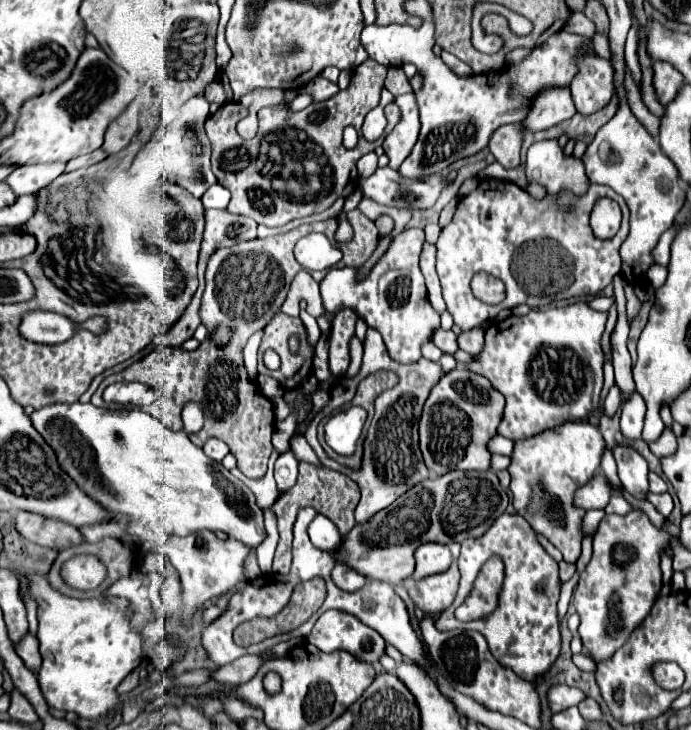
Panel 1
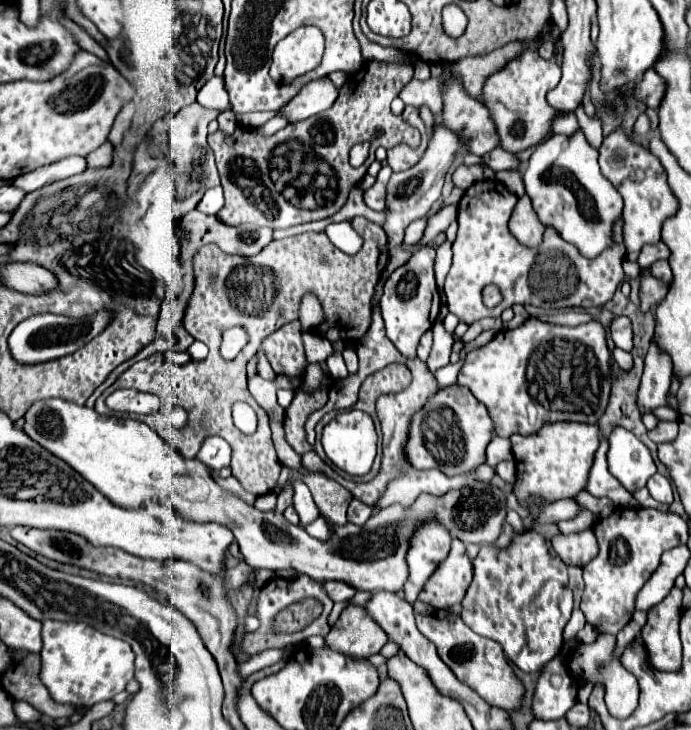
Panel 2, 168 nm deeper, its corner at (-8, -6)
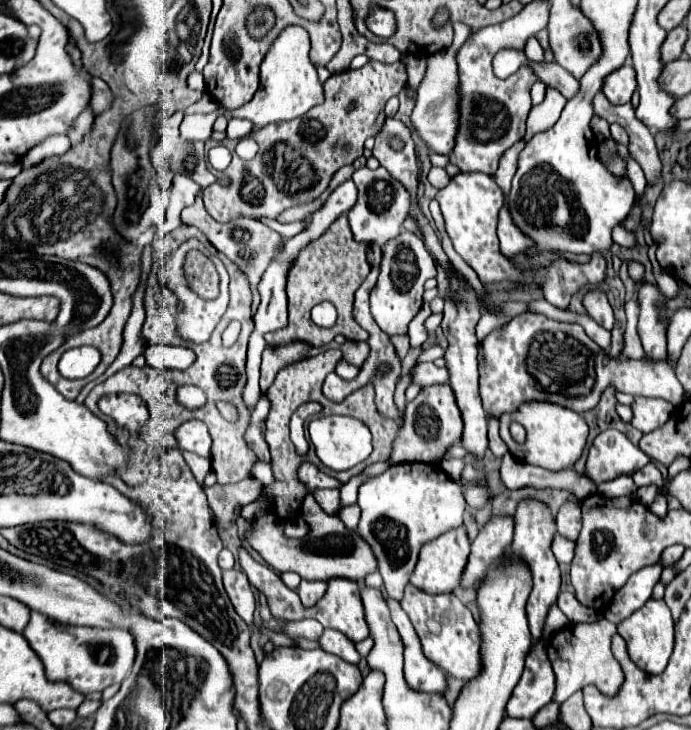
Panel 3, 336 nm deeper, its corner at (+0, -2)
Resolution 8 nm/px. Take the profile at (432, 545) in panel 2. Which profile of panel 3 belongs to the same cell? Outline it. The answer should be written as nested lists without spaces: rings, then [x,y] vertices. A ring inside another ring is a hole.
[[[397,464],[359,486],[361,520],[357,532],[371,542],[379,558],[379,572],[385,590],[391,598],[403,598],[409,576],[417,564],[417,554],[423,544],[435,540],[453,526],[463,524],[465,496],[463,486],[451,480],[441,466],[435,464]]]

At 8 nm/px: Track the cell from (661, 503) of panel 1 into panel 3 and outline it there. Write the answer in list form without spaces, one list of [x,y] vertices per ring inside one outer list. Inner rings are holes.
[[[621,476],[621,478],[609,480],[605,484],[599,484],[597,490],[603,496],[607,496],[607,498],[615,498],[615,496],[629,496],[629,498],[633,498],[637,494],[637,486],[635,486],[631,476]]]

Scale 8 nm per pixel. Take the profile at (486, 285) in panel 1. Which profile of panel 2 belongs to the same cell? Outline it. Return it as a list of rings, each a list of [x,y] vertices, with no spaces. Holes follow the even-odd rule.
[[[487,286],[485,290],[482,292],[483,302],[491,308],[491,306],[497,306],[499,304],[499,300],[501,300],[501,294],[499,294],[499,290],[495,288],[495,286]]]

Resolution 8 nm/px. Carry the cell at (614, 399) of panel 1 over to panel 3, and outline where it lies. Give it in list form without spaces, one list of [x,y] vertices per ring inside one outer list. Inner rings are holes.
[[[609,428],[593,440],[585,472],[595,484],[601,484],[623,474],[633,476],[645,464],[649,464],[649,456],[639,450],[639,446],[635,446],[621,430]]]

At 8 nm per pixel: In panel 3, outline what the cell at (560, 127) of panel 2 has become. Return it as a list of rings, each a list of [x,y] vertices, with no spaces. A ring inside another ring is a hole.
[[[547,88],[547,96],[539,106],[531,108],[531,114],[527,118],[527,134],[525,140],[533,138],[533,134],[549,130],[561,116],[561,110],[565,108],[567,100],[555,90],[555,88]]]

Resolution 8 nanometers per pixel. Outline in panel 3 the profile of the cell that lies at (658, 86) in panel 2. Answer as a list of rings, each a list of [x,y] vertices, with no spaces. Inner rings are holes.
[[[627,62],[619,70],[615,70],[615,74],[609,74],[609,78],[603,86],[603,94],[613,104],[627,104],[635,90],[637,90],[637,74],[635,74],[631,62]]]

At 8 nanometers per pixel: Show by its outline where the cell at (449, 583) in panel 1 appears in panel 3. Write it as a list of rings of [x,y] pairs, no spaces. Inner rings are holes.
[[[463,526],[441,534],[439,538],[435,538],[435,542],[429,542],[423,546],[415,572],[411,574],[411,584],[427,594],[449,594],[449,592],[457,590],[461,586],[461,578],[463,578],[463,572],[467,566],[469,552],[471,552],[471,548],[469,548],[467,532]]]

